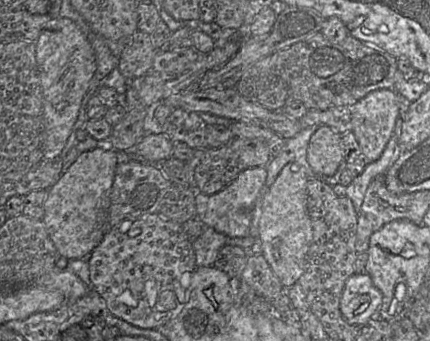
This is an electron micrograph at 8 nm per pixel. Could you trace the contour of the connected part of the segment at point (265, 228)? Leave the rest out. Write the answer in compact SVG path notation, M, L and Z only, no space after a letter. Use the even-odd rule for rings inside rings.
M296 162L288 163L269 188L262 205L258 239L262 244L262 255L285 289L297 283L304 273L312 244L313 231L307 209L308 180L302 166Z

